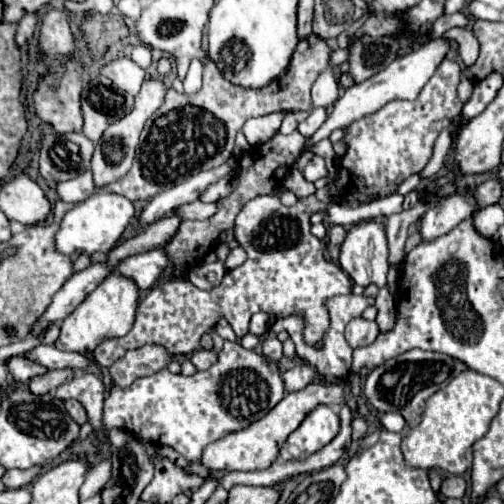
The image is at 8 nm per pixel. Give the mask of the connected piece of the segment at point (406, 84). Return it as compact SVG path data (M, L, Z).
M437 38L437 40L429 40L425 42L419 50L415 52L409 52L401 58L397 58L395 62L391 62L385 70L381 70L379 74L371 76L369 80L361 82L361 84L353 84L337 102L335 102L335 108L333 112L329 114L327 122L307 140L307 144L315 144L323 138L327 138L333 130L337 128L345 128L349 126L351 122L355 120L361 120L369 114L375 114L379 108L383 108L387 102L391 100L413 100L417 98L417 94L421 92L421 88L425 86L425 82L433 76L433 72L437 70L437 66L441 64L441 60L445 58L445 54L449 52L449 42L443 40L443 38Z

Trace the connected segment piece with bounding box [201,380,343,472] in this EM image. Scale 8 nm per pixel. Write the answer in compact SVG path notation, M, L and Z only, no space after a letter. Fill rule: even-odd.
M313 382L297 392L287 392L283 400L261 420L249 424L249 428L243 428L241 432L231 432L229 436L223 436L221 440L215 440L213 444L207 444L201 454L201 464L211 470L263 470L267 468L279 454L281 444L285 438L301 424L301 420L317 406L317 404L341 404L343 402L343 382Z

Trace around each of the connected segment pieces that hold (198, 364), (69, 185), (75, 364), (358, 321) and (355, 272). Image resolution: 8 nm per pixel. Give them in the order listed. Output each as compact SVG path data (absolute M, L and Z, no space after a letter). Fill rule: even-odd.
M197 350L197 352L193 352L191 362L197 370L207 370L211 364L217 362L217 354L213 350Z
M87 170L73 180L59 182L57 184L57 194L59 194L61 200L75 204L75 202L83 202L87 196L91 196L93 188L95 188L93 186L93 174L91 174L91 170Z
M37 344L35 348L25 352L25 358L33 360L35 364L51 368L87 368L87 358L79 352L63 352L55 348L55 344Z
M355 318L345 328L345 340L351 348L359 348L365 344L371 344L379 334L379 328L375 322L369 322L365 318Z
M377 220L353 224L341 244L339 264L355 284L369 286L375 282L379 288L387 284L387 238L385 226Z

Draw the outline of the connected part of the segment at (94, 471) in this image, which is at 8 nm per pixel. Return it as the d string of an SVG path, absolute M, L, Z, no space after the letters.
M99 460L99 462L91 464L85 472L85 482L81 486L79 496L85 500L85 498L91 498L97 492L101 492L101 488L105 488L105 484L109 480L109 474L111 474L111 462L109 460Z

